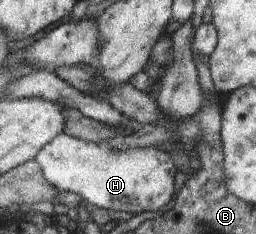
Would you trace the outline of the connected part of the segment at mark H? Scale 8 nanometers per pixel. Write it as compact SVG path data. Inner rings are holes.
M63 131L41 148L35 162L41 167L43 176L59 191L75 192L89 205L115 210L123 217L163 210L176 197L173 194L178 168L163 146L117 151L96 142L76 139Z

